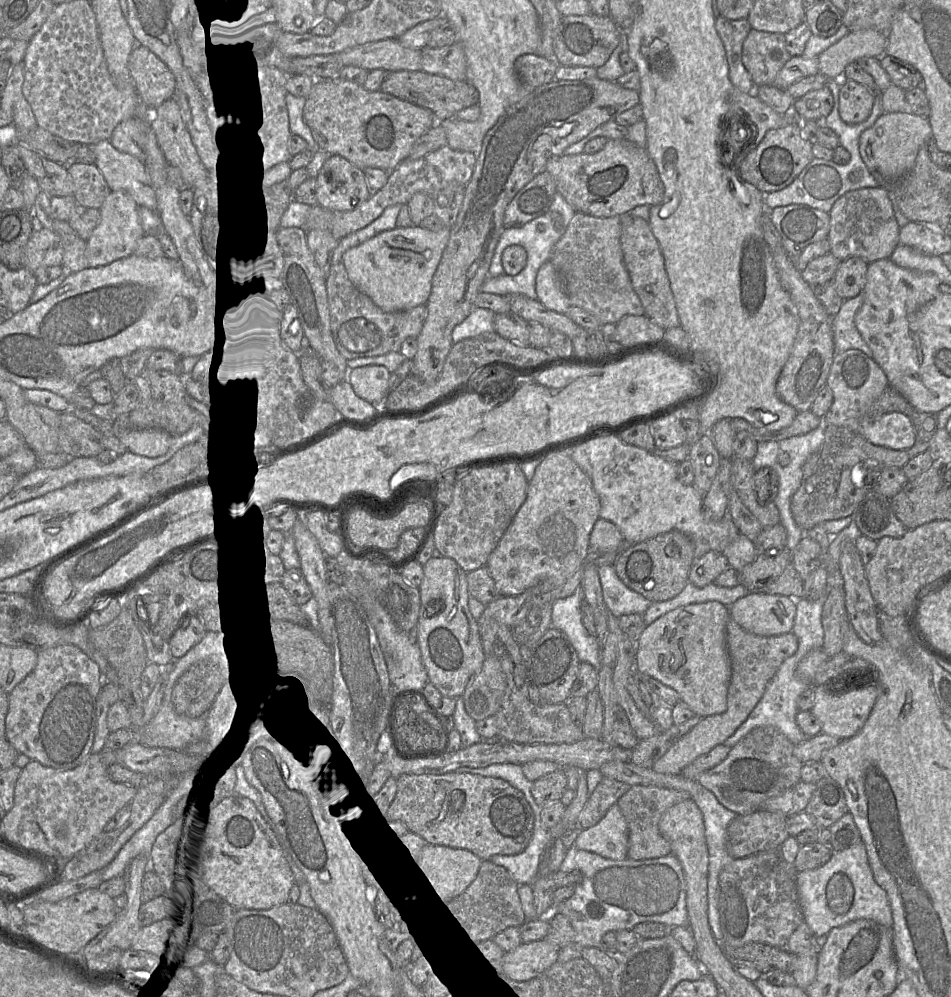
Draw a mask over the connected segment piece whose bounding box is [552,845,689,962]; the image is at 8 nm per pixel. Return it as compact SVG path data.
M572 845L559 871L574 870L583 874L582 881L569 899L552 909L566 915L576 932L571 942L560 947L560 962L582 957L585 947L600 947L602 936L609 931L632 930L642 922L662 923L670 928L689 926L684 871L672 853L655 859L612 860Z

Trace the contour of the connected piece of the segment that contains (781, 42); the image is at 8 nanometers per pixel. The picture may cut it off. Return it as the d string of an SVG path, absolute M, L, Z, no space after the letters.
M752 29L743 43L742 62L756 87L772 85L791 58L784 34Z

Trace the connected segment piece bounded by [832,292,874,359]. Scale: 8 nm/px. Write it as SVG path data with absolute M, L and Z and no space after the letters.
M863 292L854 298L844 300L839 312L832 317L835 354L856 349L874 359L874 353L862 338L855 324L855 316L862 302Z

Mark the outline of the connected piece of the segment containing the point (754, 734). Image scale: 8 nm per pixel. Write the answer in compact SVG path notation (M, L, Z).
M760 726L757 728L754 728L751 730L748 734L746 734L738 743L736 743L730 750L728 756L717 766L709 769L708 771L705 771L701 774L699 774L695 779L697 783L702 785L704 788L711 791L717 800L728 810L735 812L738 814L738 816L748 815L751 813L754 813L758 810L760 810L762 804L772 798L776 797L778 795L783 794L785 791L793 787L795 784L797 784L799 781L801 781L801 768L803 766L803 763L794 755L794 747L795 744L793 744L782 732L780 732L777 728L773 726Z

